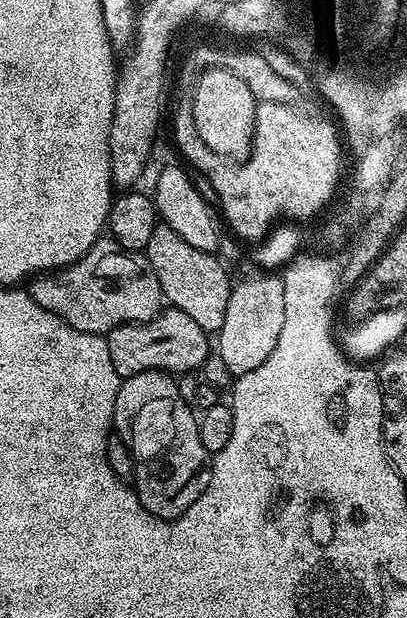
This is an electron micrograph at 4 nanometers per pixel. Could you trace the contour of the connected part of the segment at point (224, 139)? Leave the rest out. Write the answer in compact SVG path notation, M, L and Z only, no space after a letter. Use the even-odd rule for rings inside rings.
M206 69L198 79L193 91L194 127L218 155L229 159L244 159L252 151L252 136L256 130L256 107L258 102L250 93L246 83L237 75L222 69Z

